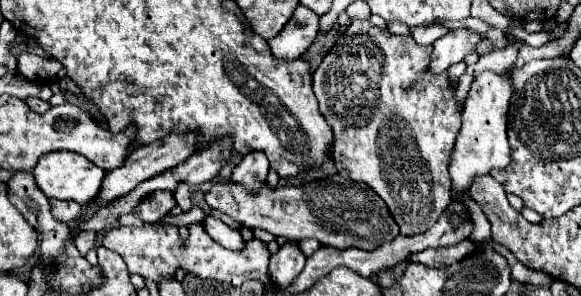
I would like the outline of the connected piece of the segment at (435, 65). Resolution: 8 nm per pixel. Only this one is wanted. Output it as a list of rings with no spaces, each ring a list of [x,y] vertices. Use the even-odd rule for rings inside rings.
[[[456,28],[444,34],[434,42],[434,52],[430,60],[430,70],[434,74],[440,74],[448,70],[448,66],[464,60],[464,56],[476,52],[476,46],[484,40],[482,34],[478,34],[472,28]]]

